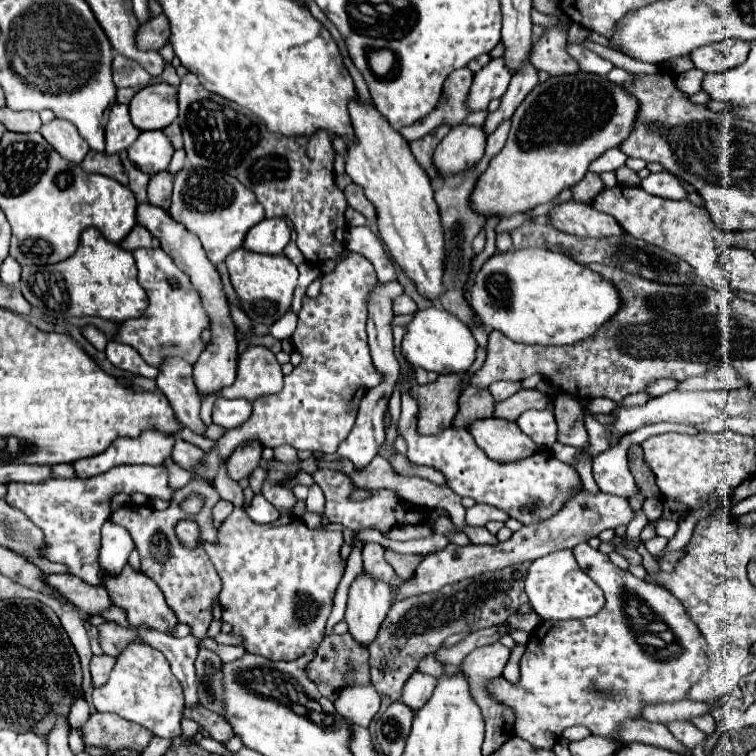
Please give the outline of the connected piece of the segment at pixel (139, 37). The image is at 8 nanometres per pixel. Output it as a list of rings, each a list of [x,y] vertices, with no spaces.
[[[164,14],[150,18],[148,22],[140,24],[138,32],[136,32],[136,46],[140,50],[160,50],[170,38],[170,26],[168,26],[168,18],[164,18]]]

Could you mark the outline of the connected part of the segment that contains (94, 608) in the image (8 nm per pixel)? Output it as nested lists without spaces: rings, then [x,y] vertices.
[[[46,574],[46,582],[84,614],[100,614],[104,608],[110,606],[108,592],[102,584],[88,586],[84,580],[72,574]]]

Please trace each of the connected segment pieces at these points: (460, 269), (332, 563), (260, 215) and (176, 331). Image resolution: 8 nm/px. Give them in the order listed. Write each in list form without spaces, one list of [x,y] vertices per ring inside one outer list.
[[[506,120],[496,128],[496,132],[492,136],[488,136],[486,154],[482,156],[482,160],[472,170],[446,178],[442,182],[442,188],[434,192],[434,200],[440,208],[440,222],[442,222],[442,228],[444,228],[444,246],[446,246],[446,256],[444,256],[444,288],[446,290],[444,290],[444,294],[440,294],[438,300],[440,300],[444,310],[448,310],[450,314],[456,314],[468,328],[472,328],[472,324],[478,322],[470,302],[466,300],[466,284],[468,284],[468,278],[470,278],[470,272],[472,272],[472,260],[476,256],[476,252],[472,250],[472,240],[476,238],[476,234],[486,224],[486,216],[472,210],[470,194],[472,194],[480,174],[488,168],[488,162],[492,160],[492,156],[496,156],[502,150],[502,146],[506,144],[508,132],[510,132],[510,122]]]
[[[224,464],[214,480],[214,488],[220,498],[234,504],[232,514],[224,520],[218,530],[218,544],[208,544],[206,554],[214,562],[222,578],[222,621],[232,624],[232,632],[244,638],[244,648],[250,654],[264,656],[268,660],[296,660],[302,654],[316,650],[324,638],[324,624],[330,616],[336,586],[342,578],[344,564],[340,558],[340,546],[344,544],[340,532],[332,530],[310,530],[296,516],[280,516],[272,524],[256,524],[242,510],[243,489],[238,482],[230,480]]]
[[[184,168],[174,174],[174,192],[168,214],[184,224],[184,228],[198,236],[212,264],[224,262],[224,258],[242,246],[246,232],[264,220],[264,208],[236,178],[210,168]]]
[[[140,248],[134,252],[134,260],[138,266],[138,282],[146,290],[150,306],[136,320],[124,320],[118,324],[118,332],[114,334],[116,342],[124,342],[140,352],[146,364],[160,368],[166,358],[184,358],[194,364],[206,342],[202,340],[202,332],[208,328],[210,318],[202,306],[200,294],[192,286],[190,278],[172,262],[162,248]]]

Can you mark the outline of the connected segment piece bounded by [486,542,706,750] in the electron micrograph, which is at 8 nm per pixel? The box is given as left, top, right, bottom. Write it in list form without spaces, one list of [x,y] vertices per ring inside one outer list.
[[[586,542],[576,546],[574,558],[580,568],[594,578],[602,588],[606,604],[600,614],[592,618],[578,618],[568,622],[540,622],[530,634],[526,652],[520,658],[520,680],[510,684],[506,678],[494,678],[488,682],[488,694],[512,708],[514,734],[530,742],[534,748],[552,750],[560,732],[568,726],[582,724],[592,734],[610,736],[626,718],[640,718],[644,704],[662,704],[684,700],[692,684],[696,684],[706,670],[706,642],[694,622],[688,618],[684,606],[664,588],[654,586],[648,580],[634,578],[628,570],[614,566],[606,554],[590,548]]]

